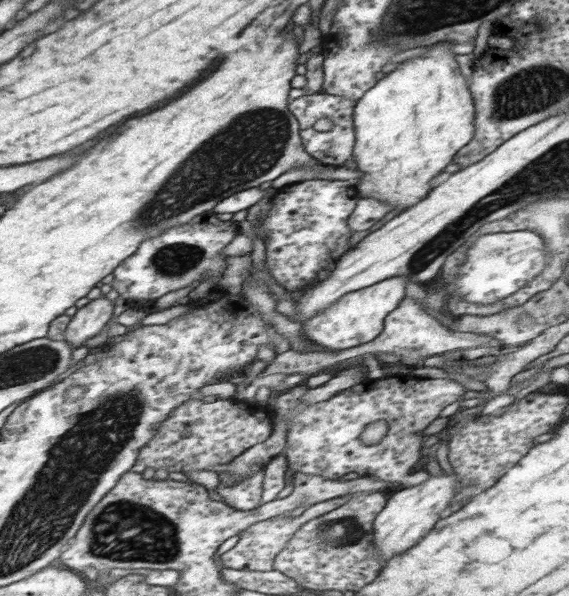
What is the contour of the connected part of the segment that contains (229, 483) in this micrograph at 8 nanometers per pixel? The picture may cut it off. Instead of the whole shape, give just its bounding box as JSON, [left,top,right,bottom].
[214,471,264,510]

